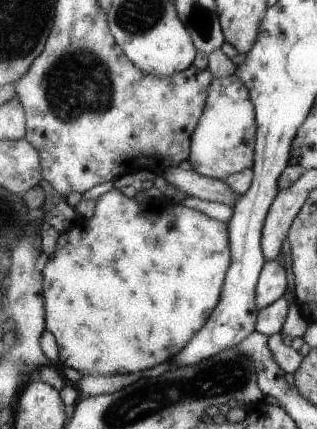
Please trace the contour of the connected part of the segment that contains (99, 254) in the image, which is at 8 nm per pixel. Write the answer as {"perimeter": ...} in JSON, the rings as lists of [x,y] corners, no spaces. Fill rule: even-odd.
{"perimeter":[[[117,188],[99,195],[94,212],[89,219],[75,219],[66,231],[58,232],[54,250],[47,258],[42,258],[42,298],[45,330],[54,335],[58,345],[56,361],[63,367],[78,371],[81,376],[99,374],[130,374],[155,371],[157,365],[164,365],[203,327],[215,304],[219,301],[224,275],[230,262],[228,229],[225,222],[211,219],[200,211],[186,208],[181,204],[169,205],[167,209],[158,210],[151,203],[140,204],[133,198],[123,196]]]}

